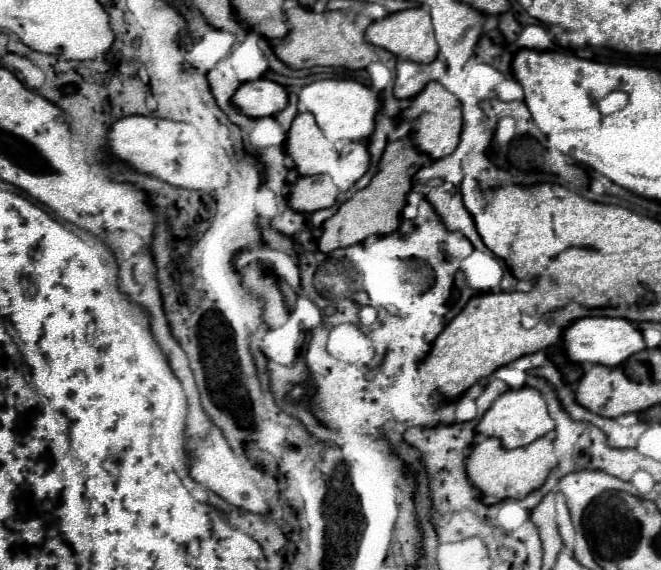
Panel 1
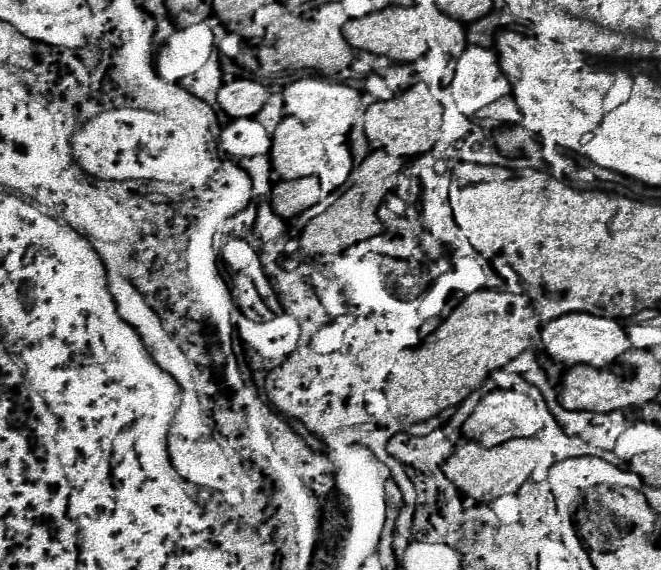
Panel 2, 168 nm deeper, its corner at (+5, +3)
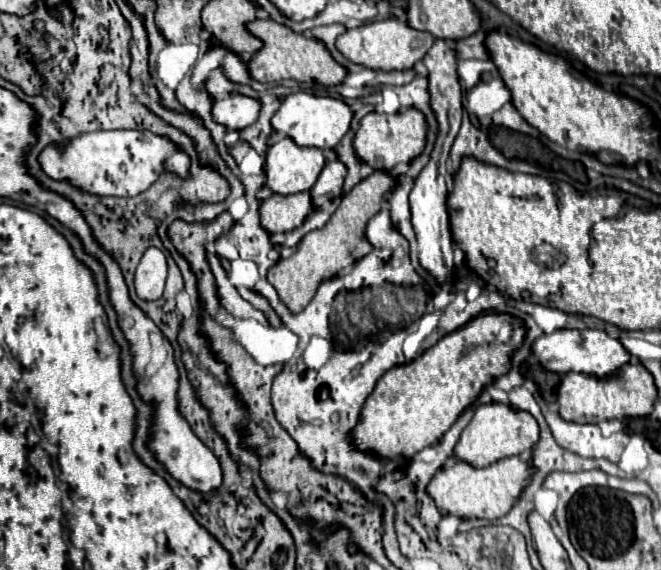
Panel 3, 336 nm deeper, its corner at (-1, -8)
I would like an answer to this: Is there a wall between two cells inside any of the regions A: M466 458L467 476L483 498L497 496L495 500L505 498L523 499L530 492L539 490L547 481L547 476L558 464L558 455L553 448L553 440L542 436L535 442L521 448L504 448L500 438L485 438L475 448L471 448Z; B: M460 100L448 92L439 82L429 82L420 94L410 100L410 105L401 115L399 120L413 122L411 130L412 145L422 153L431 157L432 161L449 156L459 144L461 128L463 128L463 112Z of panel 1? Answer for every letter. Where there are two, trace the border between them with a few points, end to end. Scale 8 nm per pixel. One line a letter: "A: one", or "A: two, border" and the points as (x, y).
A: one
B: one

